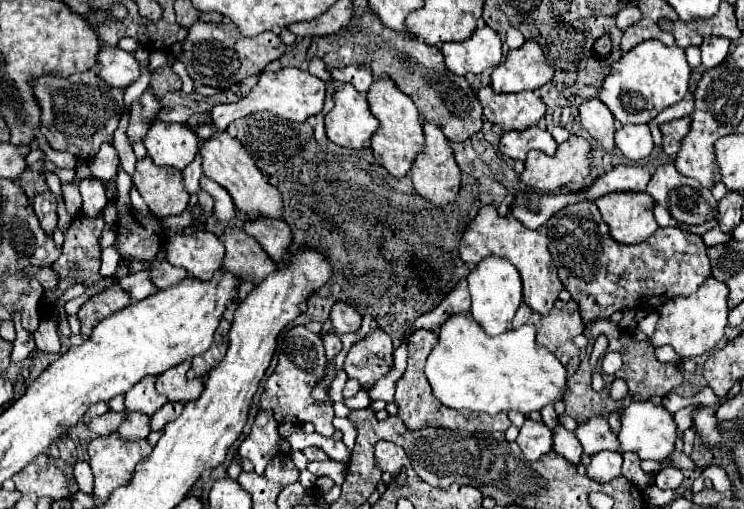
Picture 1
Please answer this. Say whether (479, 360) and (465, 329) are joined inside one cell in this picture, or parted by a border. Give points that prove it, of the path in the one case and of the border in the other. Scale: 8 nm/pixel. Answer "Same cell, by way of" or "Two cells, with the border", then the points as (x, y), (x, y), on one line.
Same cell, by way of (467, 345)

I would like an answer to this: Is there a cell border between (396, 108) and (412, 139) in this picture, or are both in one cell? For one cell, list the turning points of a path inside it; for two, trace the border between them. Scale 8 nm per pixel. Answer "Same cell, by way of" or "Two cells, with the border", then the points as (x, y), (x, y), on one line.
Same cell, by way of (398, 127)

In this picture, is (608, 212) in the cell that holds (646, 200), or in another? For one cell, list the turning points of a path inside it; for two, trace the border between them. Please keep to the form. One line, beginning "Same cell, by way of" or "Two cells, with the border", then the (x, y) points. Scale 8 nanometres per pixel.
Same cell, by way of (627, 205)

